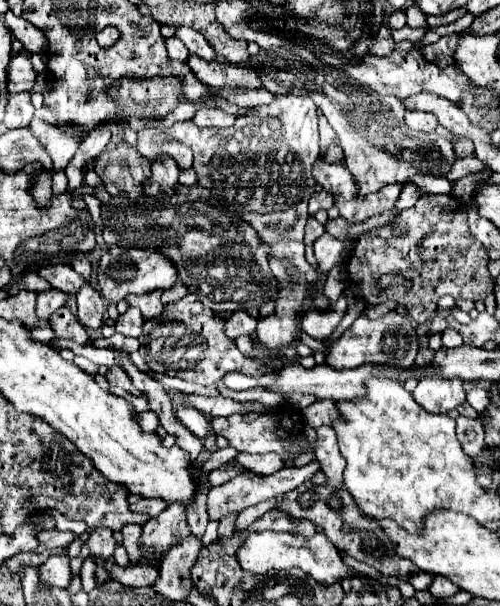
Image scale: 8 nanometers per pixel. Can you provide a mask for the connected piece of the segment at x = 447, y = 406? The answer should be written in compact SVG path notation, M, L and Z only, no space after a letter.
M440 375L422 379L414 389L414 399L428 413L448 413L466 401L460 379L444 379Z

